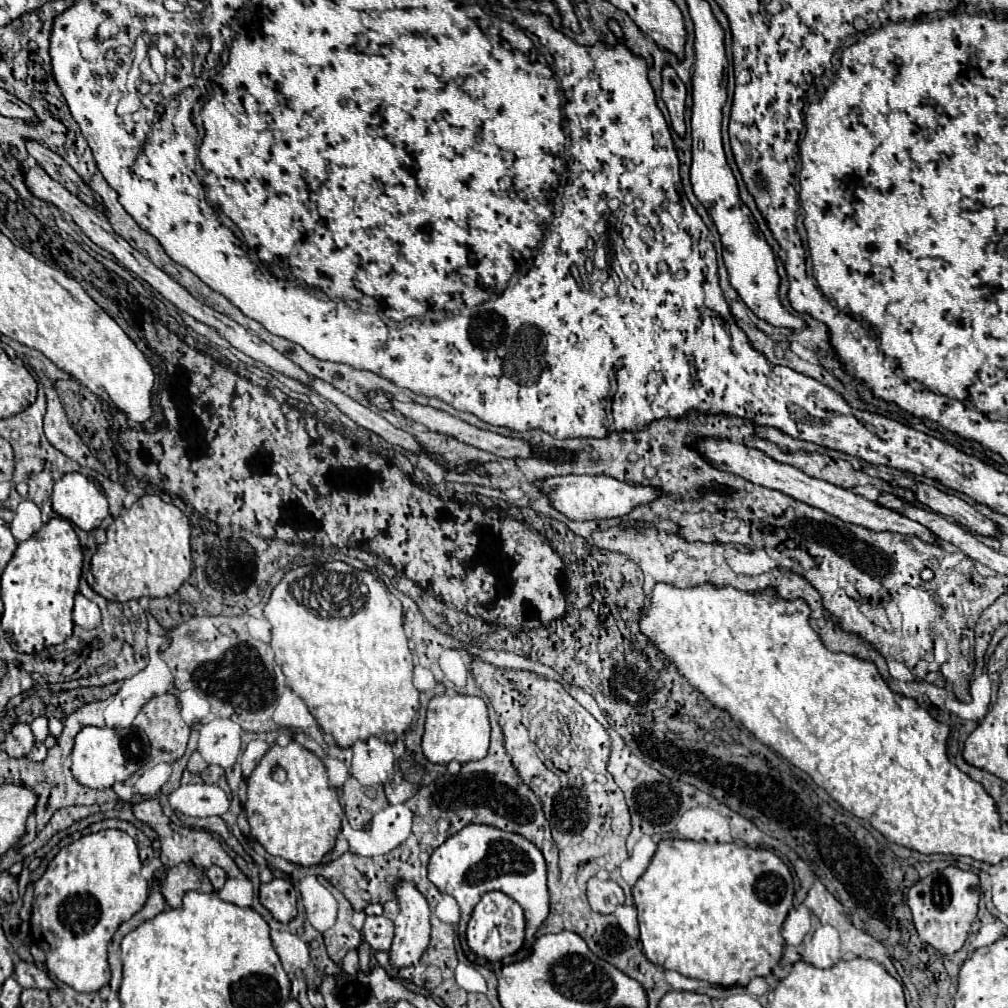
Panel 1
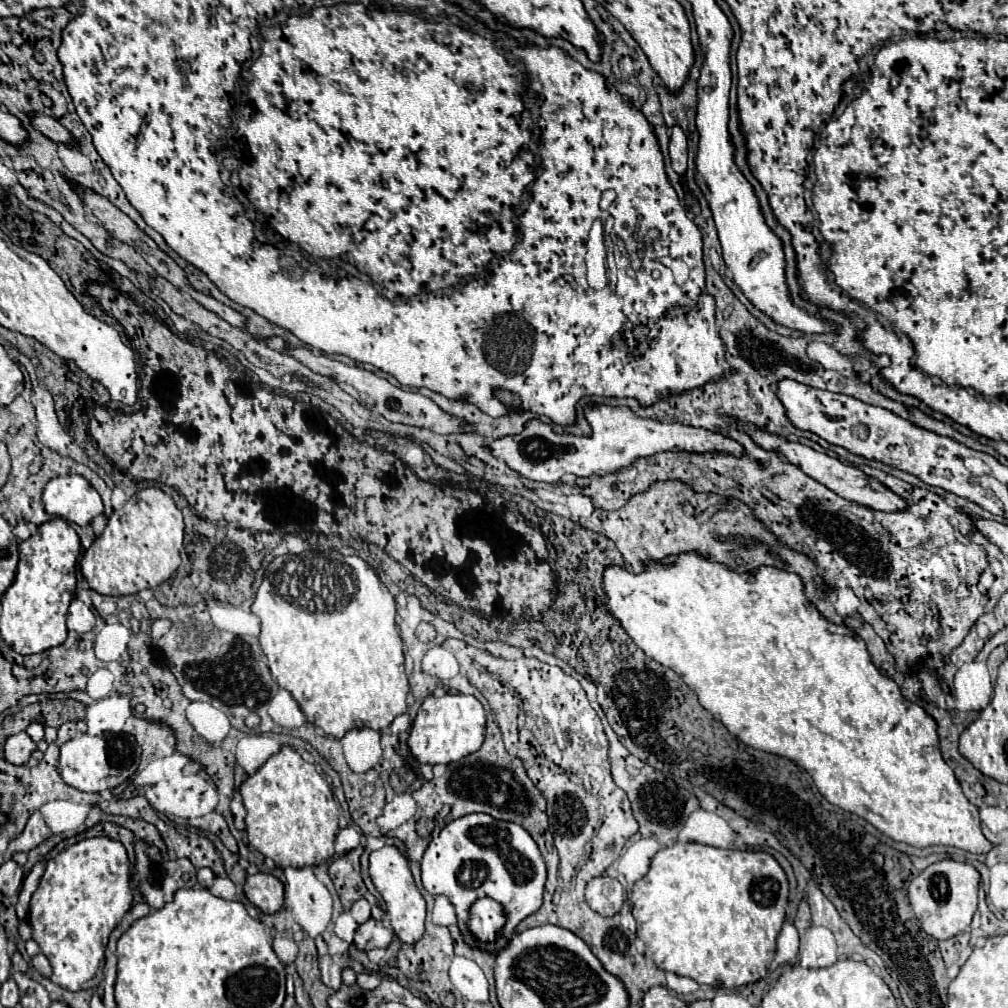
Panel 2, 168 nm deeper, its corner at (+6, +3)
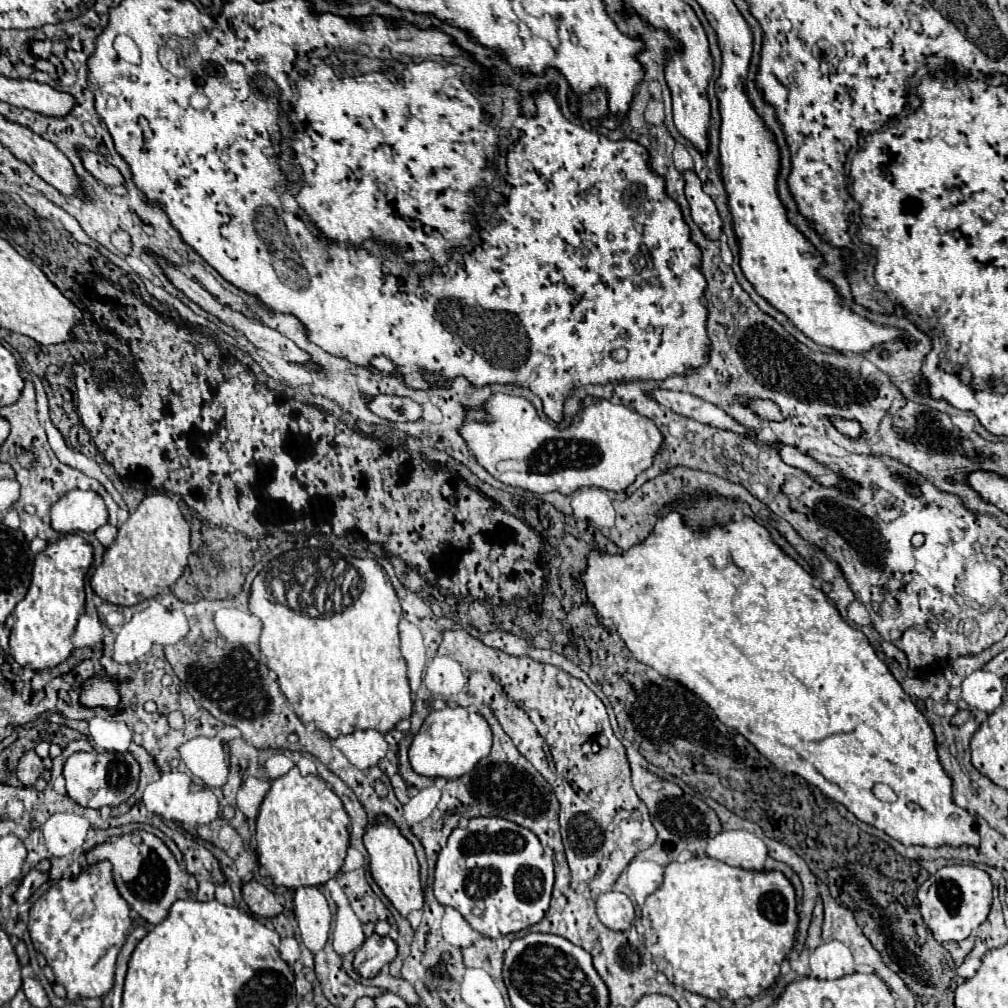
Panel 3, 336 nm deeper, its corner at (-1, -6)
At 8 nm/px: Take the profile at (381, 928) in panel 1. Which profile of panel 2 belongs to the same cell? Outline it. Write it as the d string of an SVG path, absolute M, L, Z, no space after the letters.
M369 919L367 923L357 927L353 945L359 951L371 951L371 949L387 949L393 939L393 931L383 925L383 921Z

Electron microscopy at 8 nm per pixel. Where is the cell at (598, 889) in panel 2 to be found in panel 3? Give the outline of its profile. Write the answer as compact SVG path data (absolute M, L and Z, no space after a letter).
M606 892L596 900L596 912L604 926L610 930L626 930L634 922L634 906L622 892Z

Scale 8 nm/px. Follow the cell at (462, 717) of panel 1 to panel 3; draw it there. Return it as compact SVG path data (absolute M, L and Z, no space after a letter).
M446 706L442 710L432 710L420 732L414 736L410 746L410 764L414 772L430 778L460 778L468 774L482 758L490 754L492 730L480 712L470 712L462 706Z

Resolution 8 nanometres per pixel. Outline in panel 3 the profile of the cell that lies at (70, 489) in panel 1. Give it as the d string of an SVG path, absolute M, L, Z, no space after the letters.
M70 490L50 510L56 532L94 532L108 522L104 500L92 490Z

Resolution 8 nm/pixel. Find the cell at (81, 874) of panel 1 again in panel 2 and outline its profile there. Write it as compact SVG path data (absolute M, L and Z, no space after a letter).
M109 837L83 839L71 845L69 849L61 851L55 859L47 863L45 875L41 877L41 883L31 897L27 921L33 929L33 939L37 941L41 953L49 959L53 967L53 975L51 975L53 983L69 991L93 989L101 983L103 963L105 963L105 945L107 945L109 933L117 927L117 923L131 909L131 903L133 903L129 873L131 873L131 863L129 863L125 847L119 841L113 841Z

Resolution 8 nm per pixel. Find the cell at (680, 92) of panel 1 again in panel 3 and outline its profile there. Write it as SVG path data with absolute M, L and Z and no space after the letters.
M686 170L682 176L684 176L684 182L686 182L686 186L684 186L686 200L688 200L690 208L692 208L692 220L696 222L696 226L702 228L702 232L708 238L716 240L720 236L722 220L720 220L720 216L716 212L716 206L714 206L712 198L708 194L704 194L702 184L700 184L694 170Z

